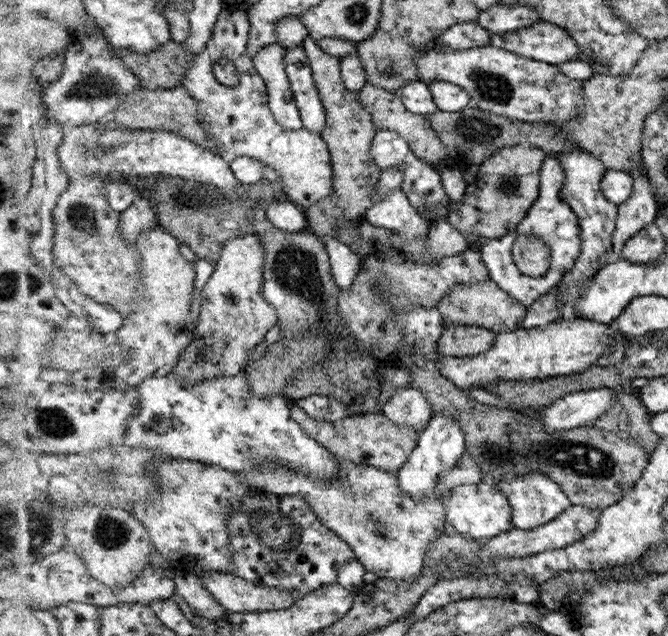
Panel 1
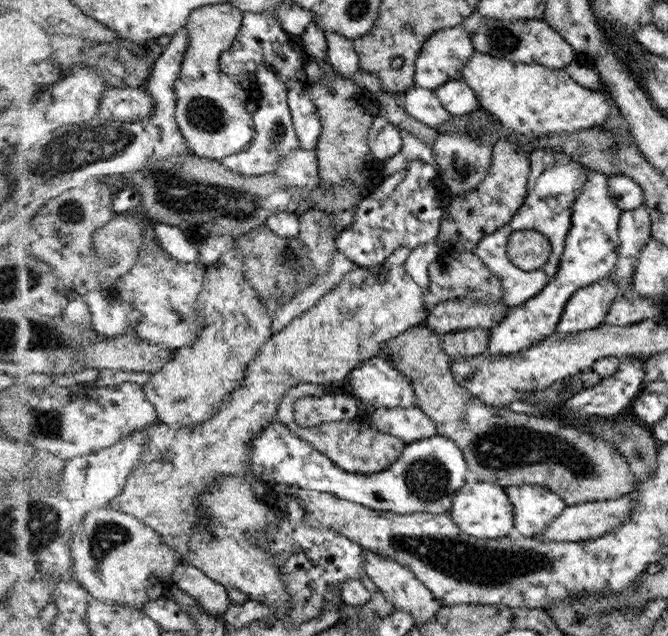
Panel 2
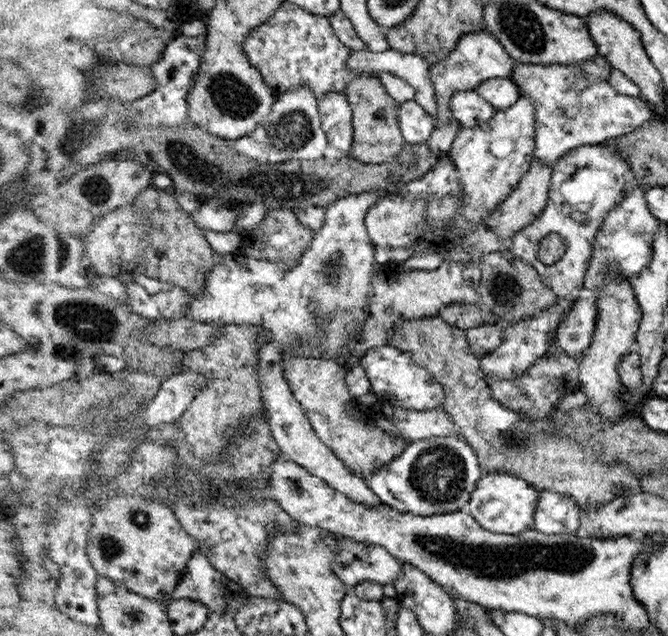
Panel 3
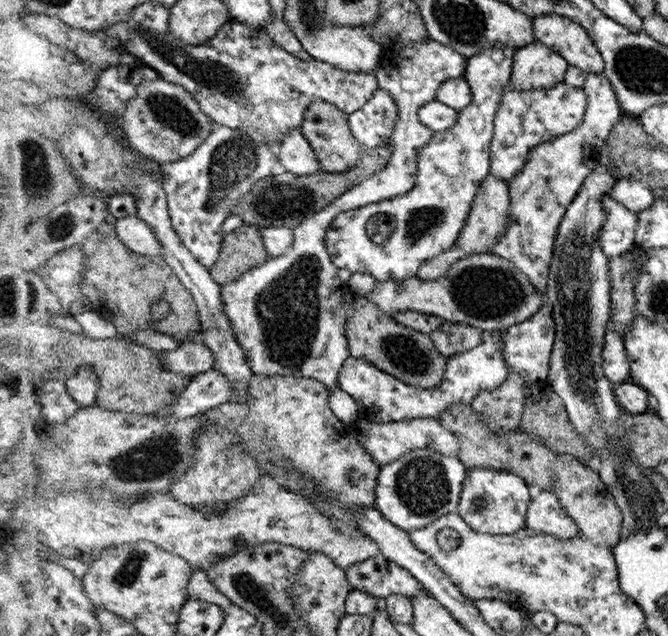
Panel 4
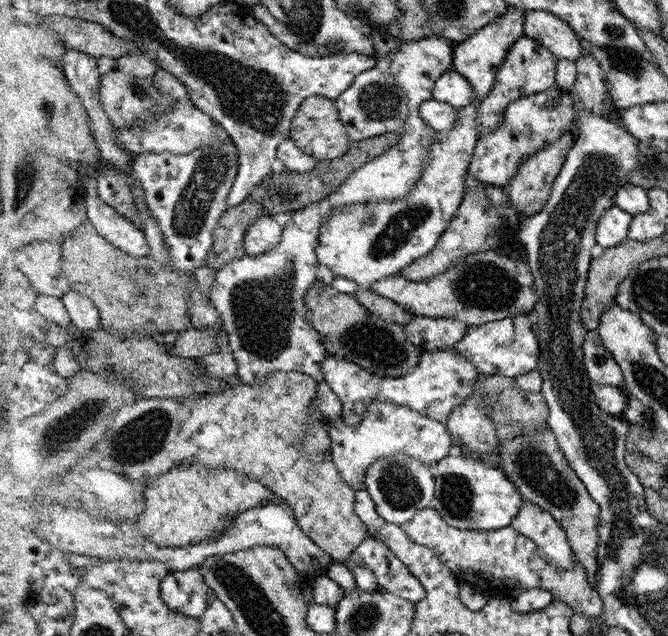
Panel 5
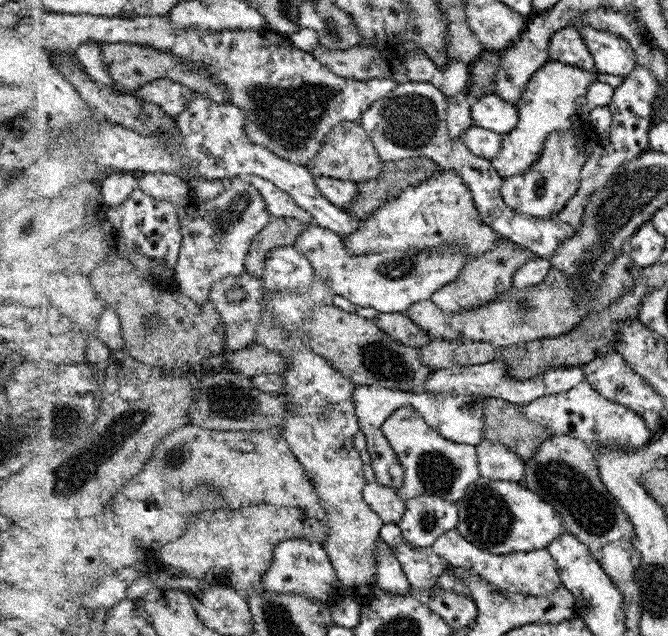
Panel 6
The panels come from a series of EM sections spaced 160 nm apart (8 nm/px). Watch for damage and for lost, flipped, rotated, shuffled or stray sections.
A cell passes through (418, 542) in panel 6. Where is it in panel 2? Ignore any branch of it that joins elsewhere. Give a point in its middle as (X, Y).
(425, 478)

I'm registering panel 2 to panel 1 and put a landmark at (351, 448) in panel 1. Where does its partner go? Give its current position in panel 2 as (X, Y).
(351, 448)

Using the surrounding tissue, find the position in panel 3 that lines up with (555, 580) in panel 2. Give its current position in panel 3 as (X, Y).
(569, 578)

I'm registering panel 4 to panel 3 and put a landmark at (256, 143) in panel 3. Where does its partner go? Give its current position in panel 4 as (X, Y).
(217, 165)

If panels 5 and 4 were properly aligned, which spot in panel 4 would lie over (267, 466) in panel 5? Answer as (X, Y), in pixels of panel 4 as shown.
(284, 477)

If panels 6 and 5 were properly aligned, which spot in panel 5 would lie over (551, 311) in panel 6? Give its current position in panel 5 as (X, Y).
(518, 289)

